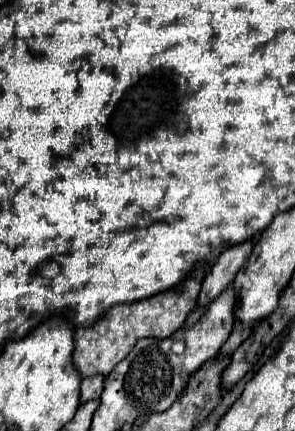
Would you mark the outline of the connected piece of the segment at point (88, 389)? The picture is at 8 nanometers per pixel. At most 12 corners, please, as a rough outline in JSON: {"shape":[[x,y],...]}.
{"shape":[[103,374],[83,378],[81,402],[99,398]]}

